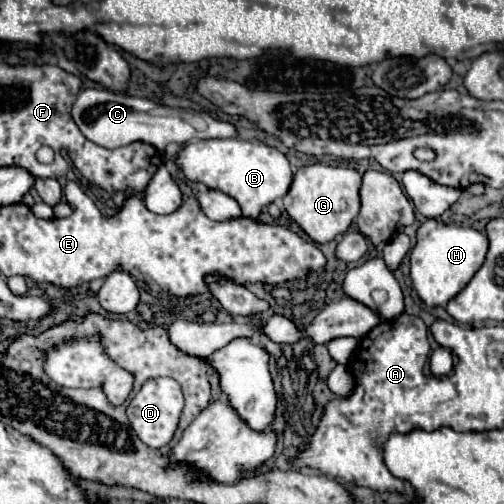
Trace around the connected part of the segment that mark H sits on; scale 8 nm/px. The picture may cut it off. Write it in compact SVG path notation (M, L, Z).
M438 220L424 222L418 228L416 240L418 242L410 254L410 278L420 300L430 308L444 306L448 300L452 300L478 272L488 250L488 238L484 232L454 224L442 224Z

